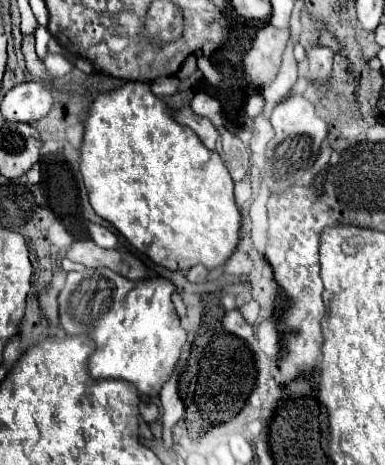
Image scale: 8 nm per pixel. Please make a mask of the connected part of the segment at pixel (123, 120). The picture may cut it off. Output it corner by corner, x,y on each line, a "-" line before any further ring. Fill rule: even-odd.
127,81
123,87
99,95
87,111
81,147
81,173
91,207
113,223
127,241
157,265
171,271
187,271
201,263
207,269
221,267
239,241
239,209
233,197
233,179
217,151
209,151
197,135
173,121
171,109
151,93
149,83

